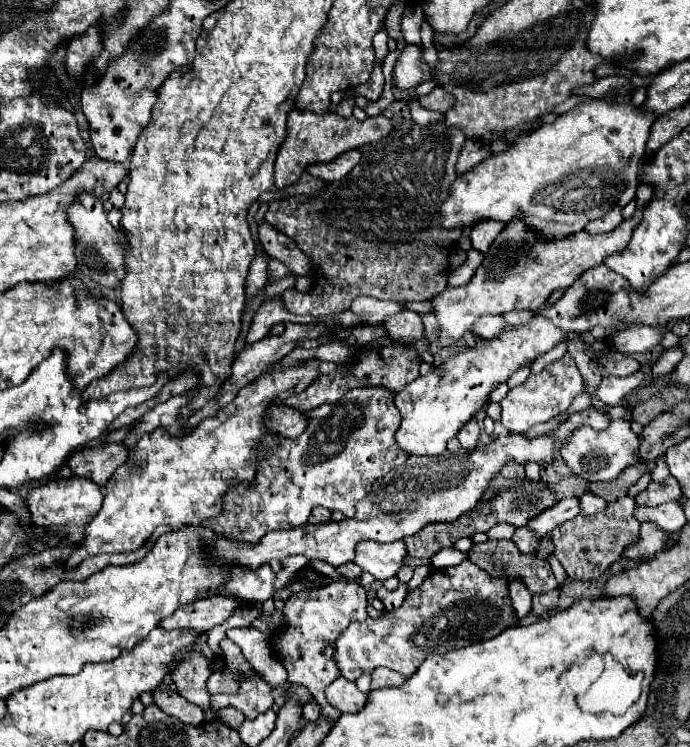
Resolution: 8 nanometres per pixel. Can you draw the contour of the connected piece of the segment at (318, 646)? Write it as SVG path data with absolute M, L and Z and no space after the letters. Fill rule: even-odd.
M355 581L331 583L331 585L325 585L319 589L293 593L285 601L283 615L287 619L287 627L271 643L273 643L277 657L285 665L289 679L295 681L297 685L307 687L311 691L311 695L315 697L315 701L321 705L319 721L327 719L327 721L335 723L341 717L341 713L335 711L335 707L331 707L327 703L323 691L333 679L337 679L341 675L334 659L335 639L339 637L341 631L345 631L345 627L351 621L362 622L368 617L365 607L367 607L365 589Z

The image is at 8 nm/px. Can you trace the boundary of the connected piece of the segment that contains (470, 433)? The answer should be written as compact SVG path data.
M475 417L471 421L467 421L459 429L457 439L461 441L461 447L463 449L475 449L477 447L477 441L479 441L479 425L477 425L477 419Z

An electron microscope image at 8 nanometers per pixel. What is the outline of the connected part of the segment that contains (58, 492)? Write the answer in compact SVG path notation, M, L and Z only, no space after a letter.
M69 477L69 479L53 479L43 487L31 489L25 503L27 503L27 509L37 527L53 529L53 533L61 541L67 541L69 545L77 545L77 543L83 543L85 527L99 513L103 497L105 497L103 489L97 483L93 483L91 479Z

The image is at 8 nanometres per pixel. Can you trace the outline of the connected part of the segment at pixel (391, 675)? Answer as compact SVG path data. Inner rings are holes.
M377 667L371 673L371 689L383 689L383 687L395 687L405 681L403 675L387 669L387 667Z

